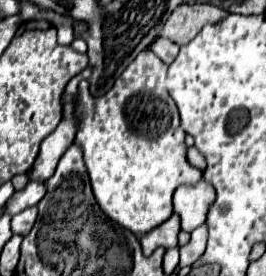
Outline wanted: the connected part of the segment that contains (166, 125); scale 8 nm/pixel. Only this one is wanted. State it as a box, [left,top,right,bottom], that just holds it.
[75,51,201,235]

